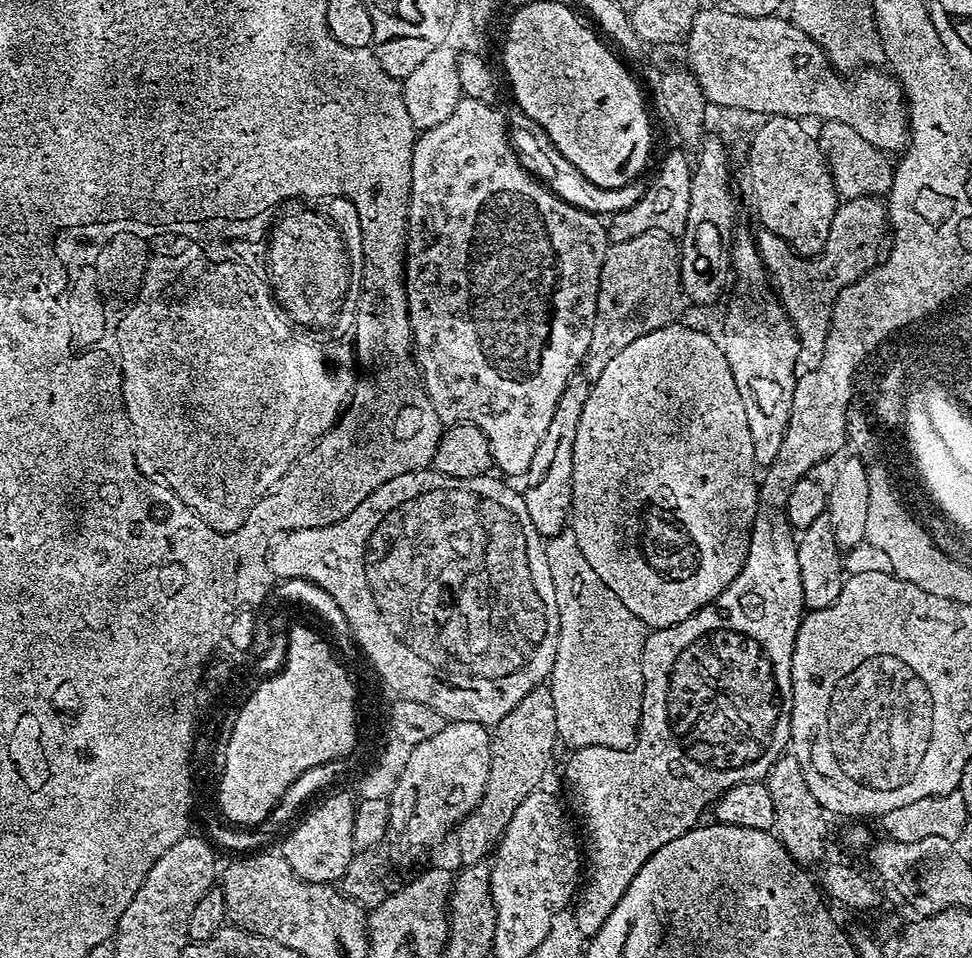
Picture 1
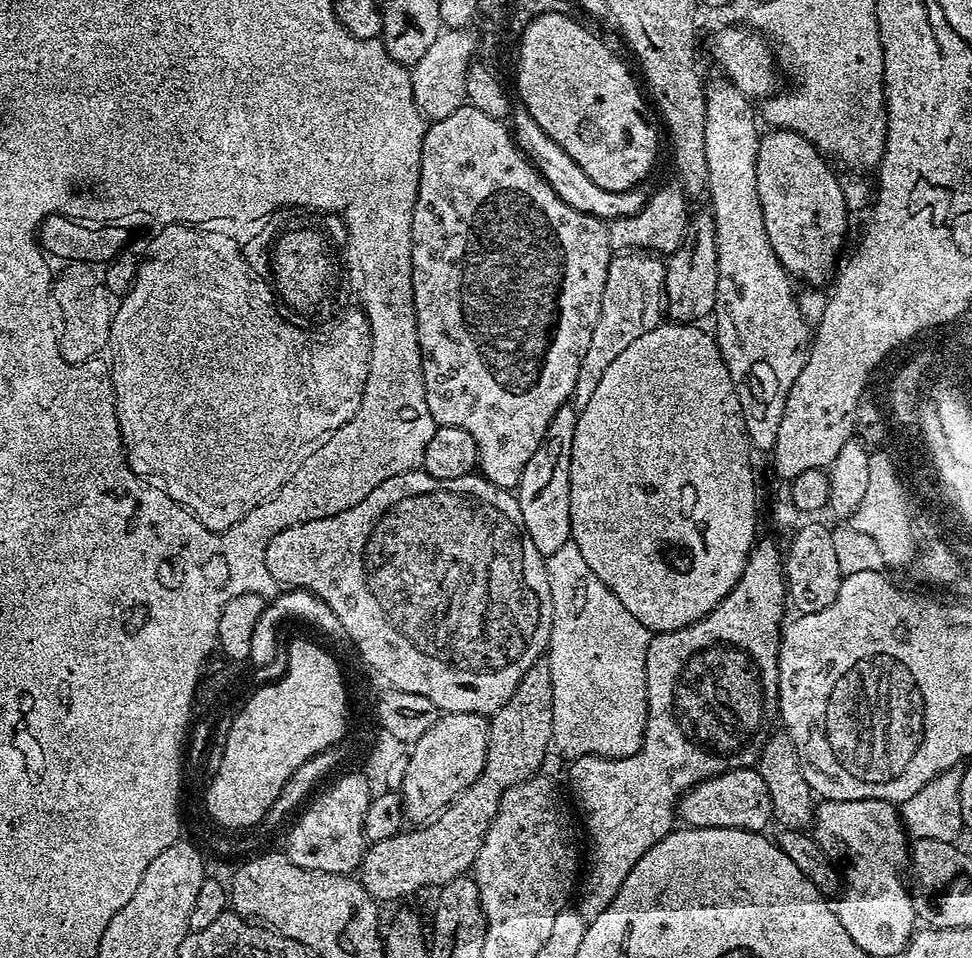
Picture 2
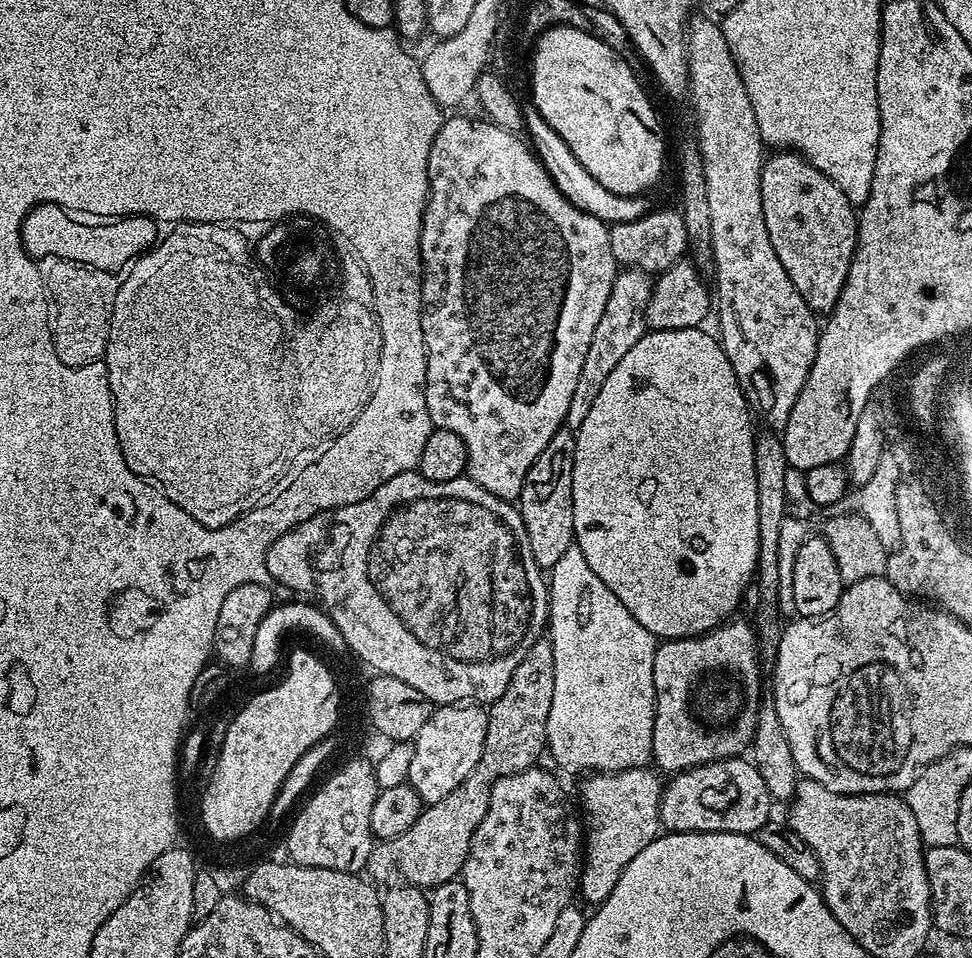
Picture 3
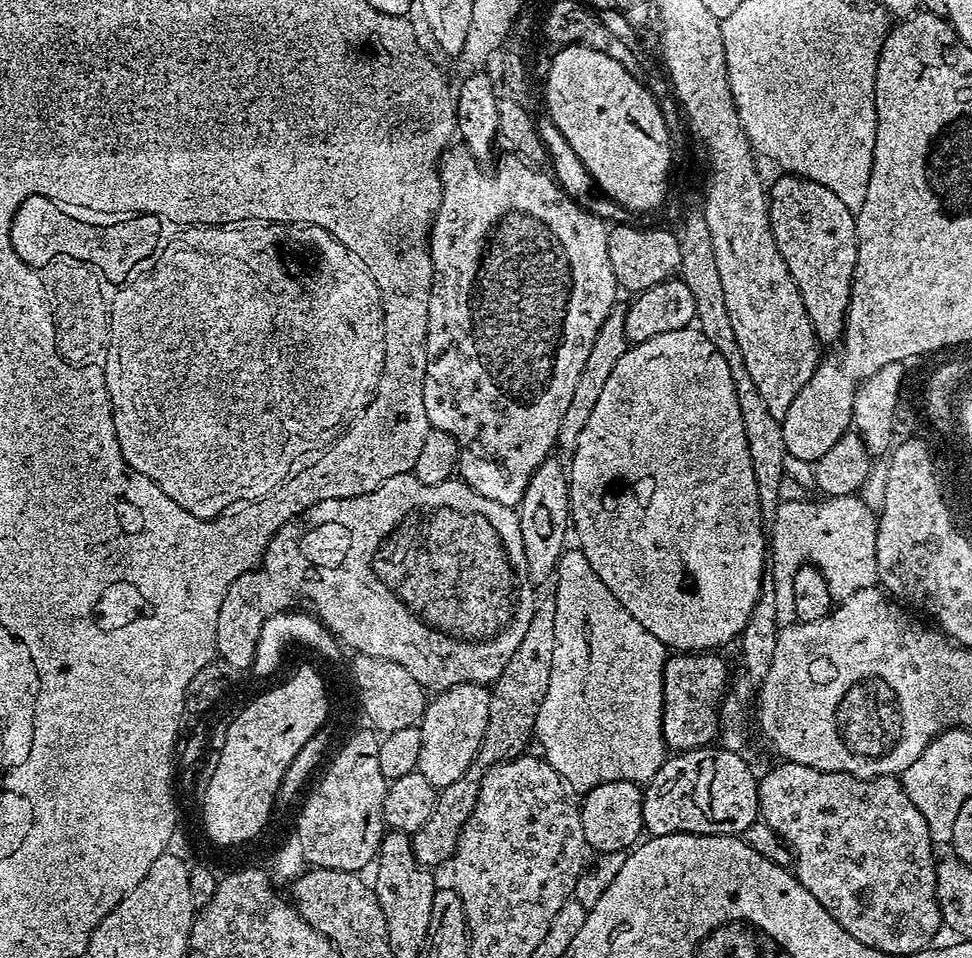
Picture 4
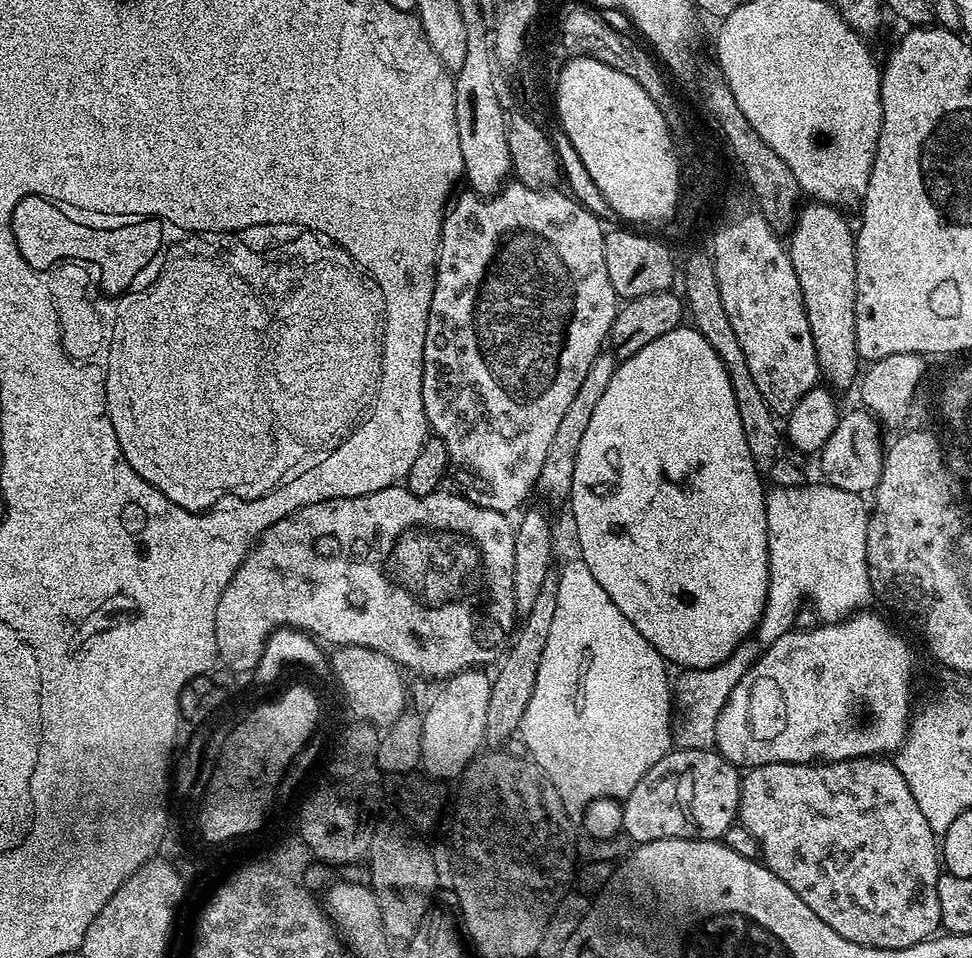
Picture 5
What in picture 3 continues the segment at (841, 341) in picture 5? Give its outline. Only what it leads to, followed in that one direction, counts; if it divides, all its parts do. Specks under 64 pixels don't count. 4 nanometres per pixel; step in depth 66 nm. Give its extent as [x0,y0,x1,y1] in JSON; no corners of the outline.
[760,150,857,313]

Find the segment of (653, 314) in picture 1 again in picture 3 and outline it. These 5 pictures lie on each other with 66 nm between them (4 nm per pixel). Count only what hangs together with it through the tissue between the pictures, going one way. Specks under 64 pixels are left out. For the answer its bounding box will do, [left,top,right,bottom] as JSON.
[566,268,653,429]

